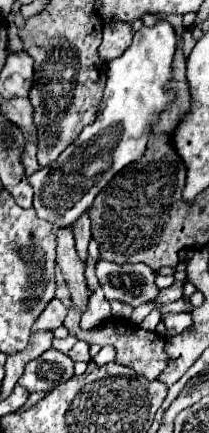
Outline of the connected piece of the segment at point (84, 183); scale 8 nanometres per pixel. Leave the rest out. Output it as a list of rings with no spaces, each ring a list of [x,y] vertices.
[[[159,19],[153,27],[141,27],[133,33],[131,47],[109,63],[107,87],[101,101],[97,119],[81,131],[77,141],[69,145],[61,157],[29,177],[35,191],[33,209],[37,217],[53,221],[57,227],[73,225],[79,215],[89,211],[95,195],[129,163],[143,157],[151,125],[167,103],[173,101],[173,93],[167,89],[171,79],[171,63],[175,55],[177,37],[173,27]]]

